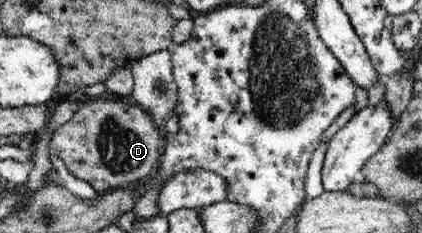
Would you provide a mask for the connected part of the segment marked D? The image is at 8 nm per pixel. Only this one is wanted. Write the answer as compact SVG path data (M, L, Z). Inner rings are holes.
M90 99L53 133L48 146L69 171L87 181L97 192L143 183L159 164L159 139L149 115L129 99L107 101Z

